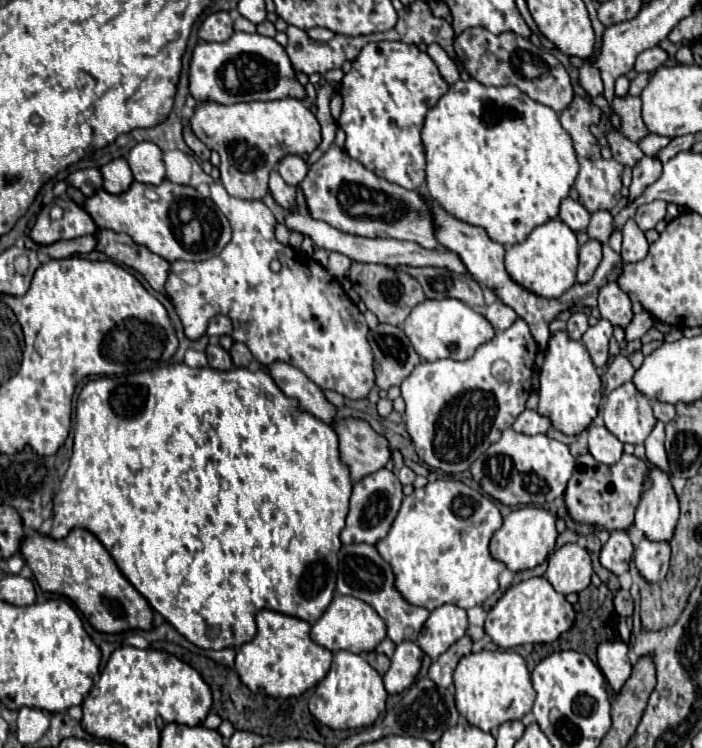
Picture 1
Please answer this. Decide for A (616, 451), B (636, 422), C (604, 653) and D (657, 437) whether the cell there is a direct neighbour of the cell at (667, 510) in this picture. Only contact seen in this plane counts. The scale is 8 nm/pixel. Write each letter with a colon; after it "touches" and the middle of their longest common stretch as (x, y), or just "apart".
A: apart
B: apart
C: apart
D: touches (661, 470)

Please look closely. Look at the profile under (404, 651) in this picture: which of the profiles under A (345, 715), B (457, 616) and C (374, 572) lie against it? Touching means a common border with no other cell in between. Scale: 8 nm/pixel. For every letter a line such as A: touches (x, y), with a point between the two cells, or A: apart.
A: touches (384, 686)
B: touches (419, 647)
C: touches (406, 640)

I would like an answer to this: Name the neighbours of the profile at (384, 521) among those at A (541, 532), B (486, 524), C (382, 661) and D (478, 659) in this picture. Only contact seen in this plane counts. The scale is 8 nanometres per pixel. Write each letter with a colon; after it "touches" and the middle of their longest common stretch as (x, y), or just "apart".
A: apart
B: touches (392, 522)
C: apart
D: apart

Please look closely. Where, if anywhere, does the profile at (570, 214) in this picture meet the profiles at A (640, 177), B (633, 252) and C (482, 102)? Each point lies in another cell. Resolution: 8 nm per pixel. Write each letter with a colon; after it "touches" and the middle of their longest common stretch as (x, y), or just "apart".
A: apart
B: apart
C: touches (559, 205)

